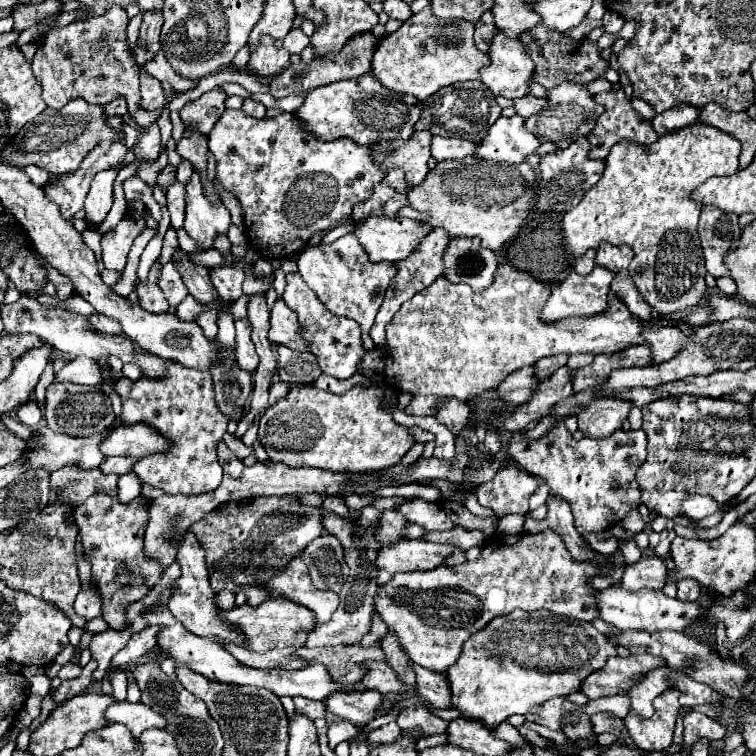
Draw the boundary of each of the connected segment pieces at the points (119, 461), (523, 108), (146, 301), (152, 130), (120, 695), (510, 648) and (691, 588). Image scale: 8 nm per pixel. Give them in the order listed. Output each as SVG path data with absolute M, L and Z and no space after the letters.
M115 456L115 458L105 458L103 464L99 466L99 470L101 470L101 474L117 474L117 476L121 476L121 474L131 472L133 464L135 464L135 460L131 460L131 458Z
M523 96L523 98L515 100L513 108L517 110L517 114L519 114L521 118L529 118L529 116L537 114L537 112L539 112L539 110L543 108L543 104L545 104L545 100L543 100L543 98L533 98L533 96Z
M155 264L155 268L149 272L149 280L147 284L137 284L135 290L139 294L139 306L147 312L167 312L169 304L163 296L163 292L157 288L157 278L159 278L159 264Z
M151 124L147 132L137 136L137 150L135 156L139 160L155 160L161 150L161 138L159 138L159 128L157 124Z
M113 672L110 676L110 681L113 687L113 696L115 701L121 702L126 700L128 682L125 672Z
M515 610L507 616L491 620L485 628L475 632L463 642L459 660L445 670L451 690L451 708L461 712L463 718L481 720L485 726L499 726L513 714L527 714L533 704L543 704L553 696L567 696L579 690L579 684L595 670L603 668L609 656L615 656L615 646L605 634L597 632L589 622L555 616L553 612L521 612Z
M679 580L677 582L677 598L683 602L695 602L701 596L701 586L697 580Z

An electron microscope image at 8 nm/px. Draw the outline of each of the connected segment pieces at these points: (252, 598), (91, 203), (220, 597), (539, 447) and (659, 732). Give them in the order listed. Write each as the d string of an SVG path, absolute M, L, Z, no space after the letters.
M242 586L240 591L245 593L248 598L248 604L251 606L257 606L269 599L269 594L267 594L264 590L259 590L258 588Z
M115 168L95 174L95 178L91 182L91 190L85 198L85 220L93 222L93 224L103 222L103 218L111 210L113 182L115 182L117 174L118 171Z
M221 590L217 596L215 596L215 604L219 606L219 608L235 608L235 596L233 596L233 592L229 592L229 590Z
M563 422L555 424L539 440L529 440L525 430L513 432L507 454L529 474L537 474L553 492L565 500L575 516L575 528L583 532L605 532L619 524L629 510L641 504L641 490L635 480L639 464L647 456L647 436L643 430L613 432L607 438L573 440Z
M669 688L653 700L655 714L651 718L625 716L629 736L641 750L667 750L673 744L673 728L679 714L681 692Z

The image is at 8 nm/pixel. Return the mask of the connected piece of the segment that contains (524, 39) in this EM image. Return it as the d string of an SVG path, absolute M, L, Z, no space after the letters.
M539 24L533 30L521 32L519 42L525 46L525 54L535 62L535 72L531 76L533 82L541 84L543 88L551 90L555 86L559 86L561 82L569 82L569 84L587 84L599 76L603 76L603 72L607 70L609 62L599 58L599 48L597 44L589 42L589 40L581 40L581 42L573 42L569 38L565 38L561 32L549 30L547 26Z

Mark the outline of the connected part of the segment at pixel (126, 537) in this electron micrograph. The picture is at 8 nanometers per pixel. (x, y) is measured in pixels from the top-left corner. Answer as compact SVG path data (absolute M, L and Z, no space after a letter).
M95 494L75 508L75 522L79 526L79 536L83 542L83 558L91 564L93 582L97 592L101 594L101 616L111 628L123 630L127 628L125 608L131 602L141 600L157 580L153 576L159 576L159 570L151 568L153 562L143 556L147 508L139 498L129 504L121 504L115 496Z

